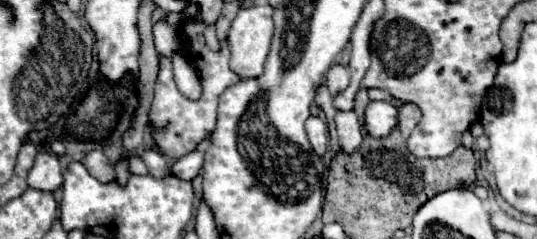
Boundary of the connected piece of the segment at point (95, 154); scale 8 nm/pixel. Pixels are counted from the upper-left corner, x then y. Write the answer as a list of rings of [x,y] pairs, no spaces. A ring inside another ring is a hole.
[[[92,150],[82,158],[82,164],[86,170],[100,182],[112,182],[114,180],[114,164],[102,154],[102,150]]]

